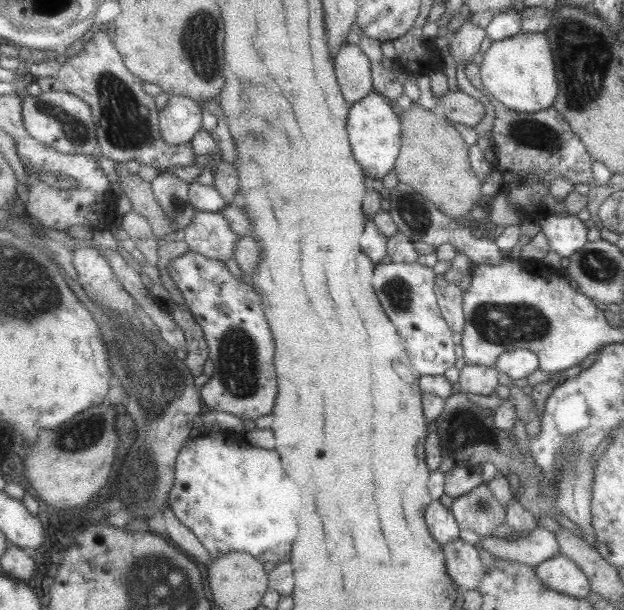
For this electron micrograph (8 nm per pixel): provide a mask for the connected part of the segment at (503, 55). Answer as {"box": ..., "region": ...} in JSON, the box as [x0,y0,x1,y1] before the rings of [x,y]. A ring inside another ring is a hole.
{"box":[480,32,558,113],"region":[[[517,32],[511,37],[491,42],[482,53],[480,80],[487,93],[506,108],[533,113],[553,105],[558,83],[553,56],[544,32]]]}

